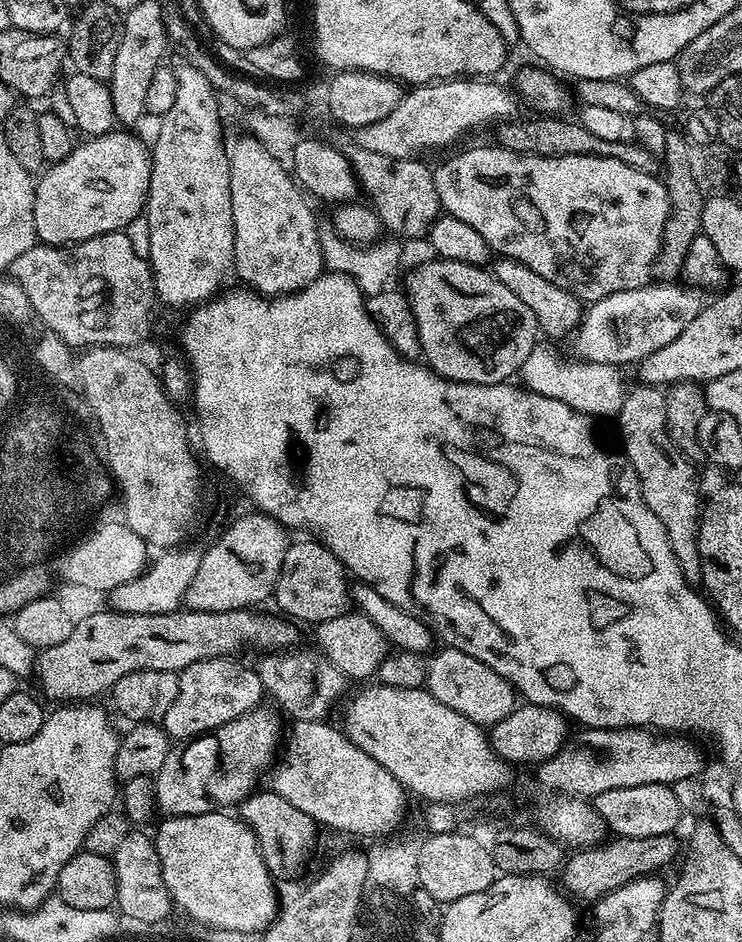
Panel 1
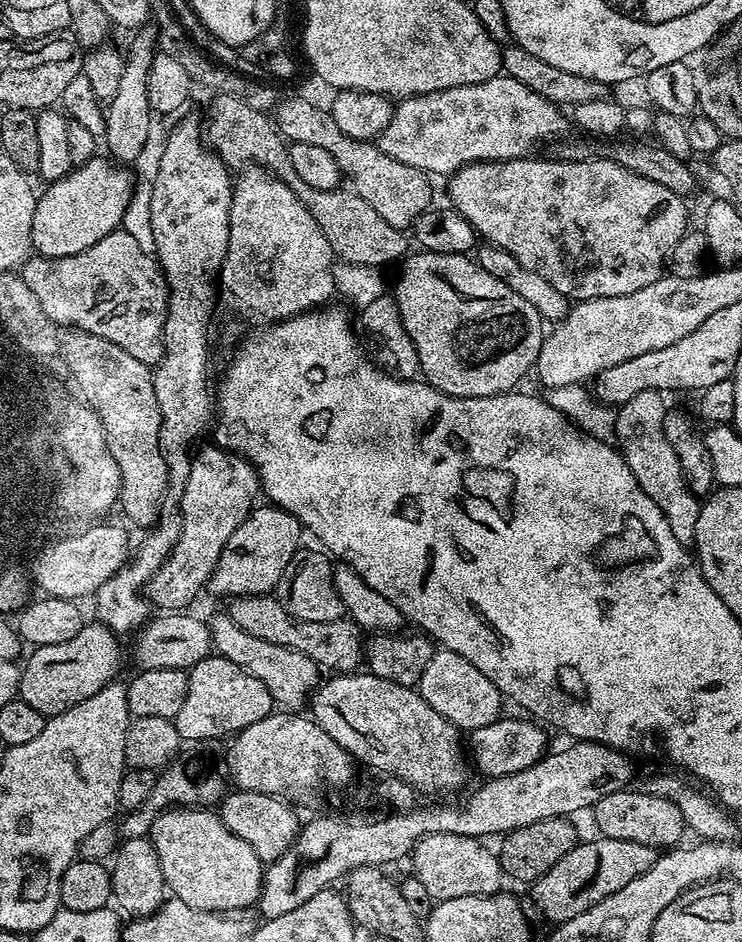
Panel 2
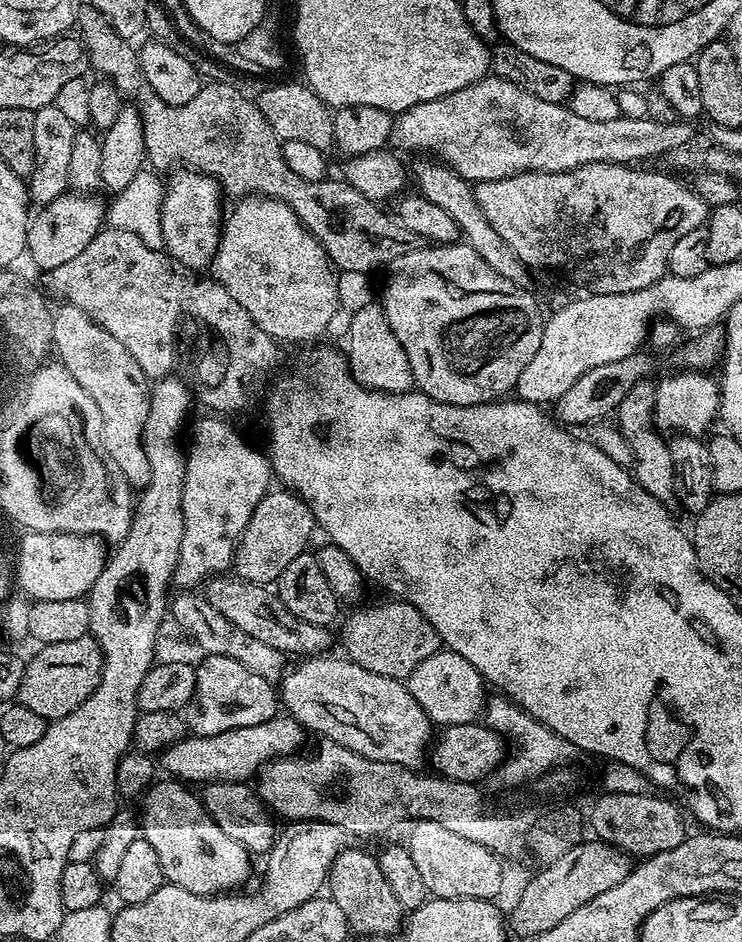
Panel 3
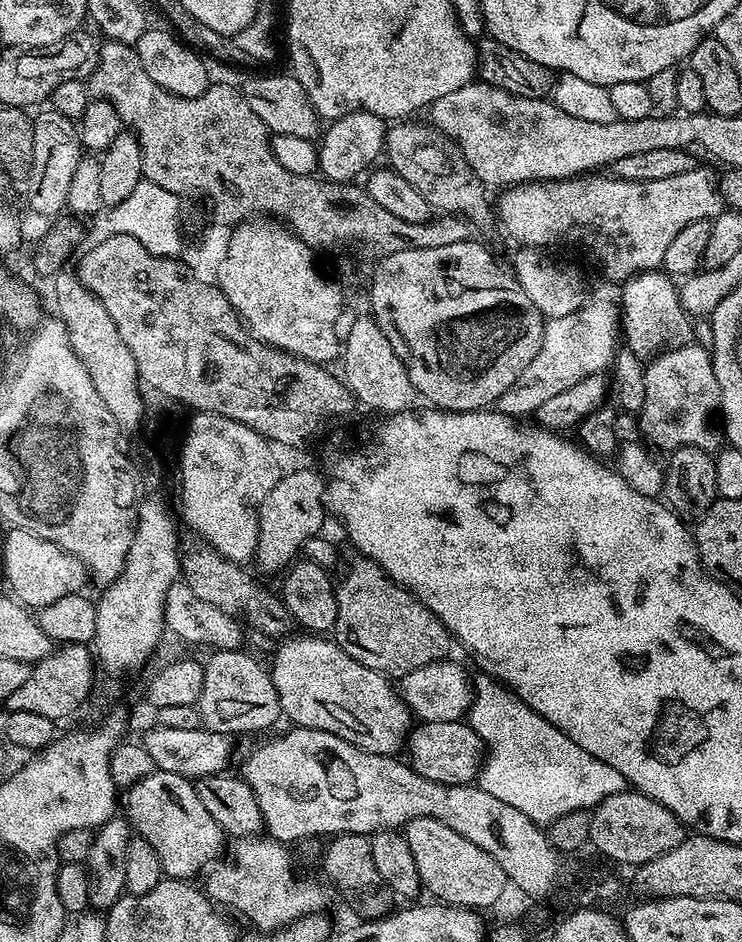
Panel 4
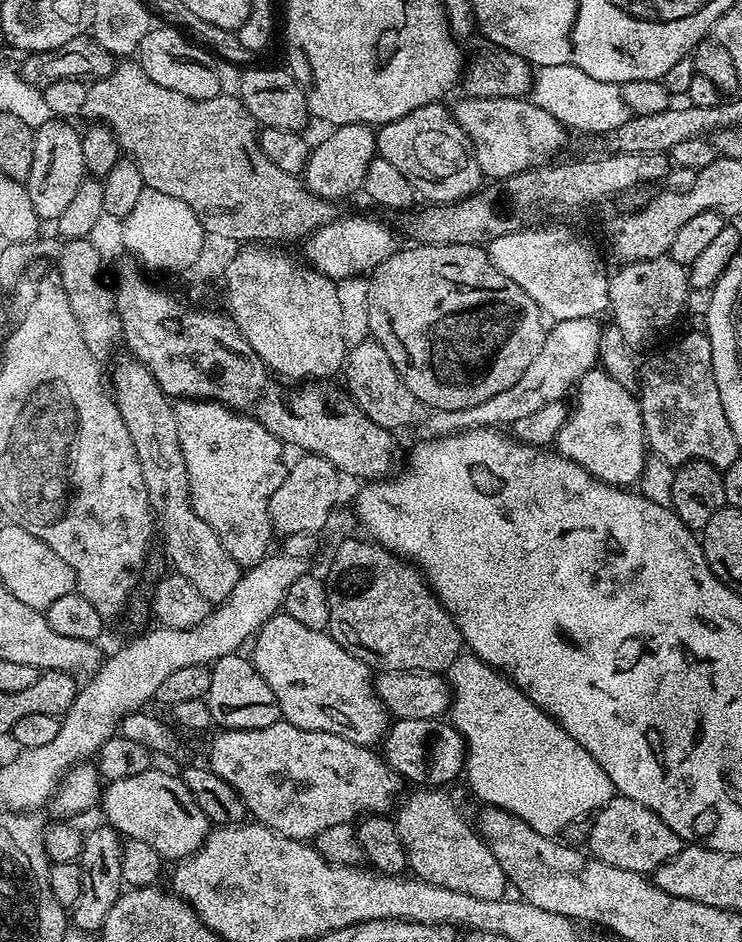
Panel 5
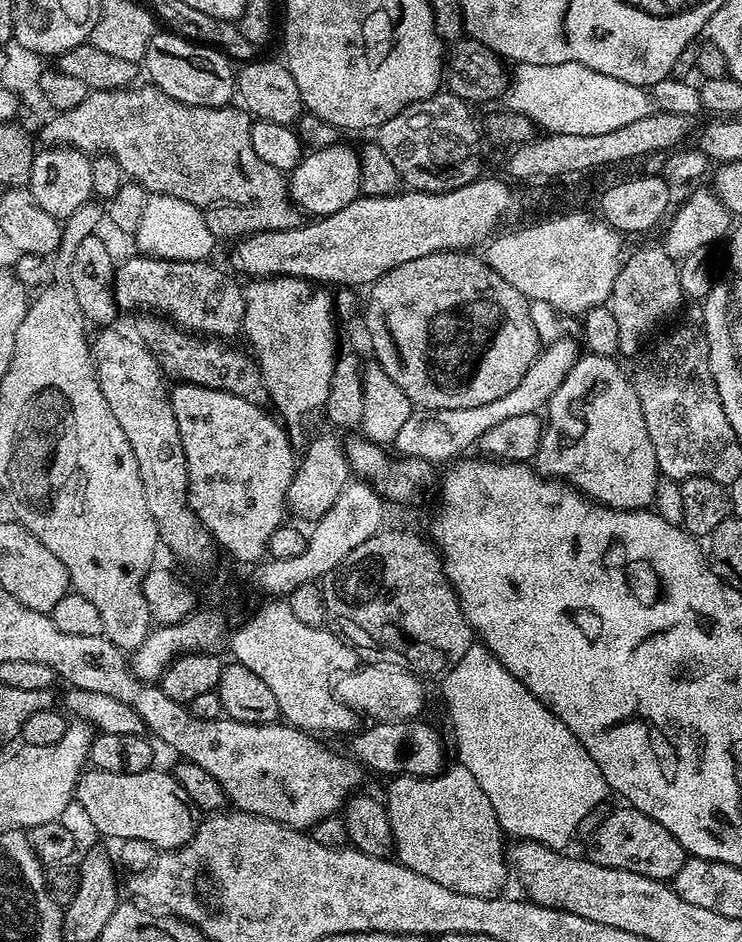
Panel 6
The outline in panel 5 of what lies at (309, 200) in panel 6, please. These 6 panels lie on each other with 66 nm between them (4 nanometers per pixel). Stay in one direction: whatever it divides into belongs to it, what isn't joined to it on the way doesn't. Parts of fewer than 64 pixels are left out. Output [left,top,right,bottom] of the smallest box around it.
[302,124,377,202]

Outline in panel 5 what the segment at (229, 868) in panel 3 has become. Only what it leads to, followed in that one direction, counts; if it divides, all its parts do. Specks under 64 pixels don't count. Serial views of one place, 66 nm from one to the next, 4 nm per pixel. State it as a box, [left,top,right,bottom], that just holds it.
[102,766,210,862]

